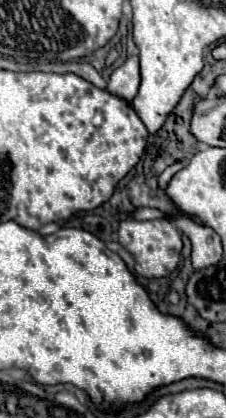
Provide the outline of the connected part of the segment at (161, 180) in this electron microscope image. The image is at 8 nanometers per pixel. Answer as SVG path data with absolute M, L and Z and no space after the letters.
M174 162L172 166L168 166L168 168L166 168L166 170L164 170L164 172L158 176L158 184L160 184L160 188L162 188L162 190L166 188L168 180L170 180L170 178L172 178L172 176L174 176L174 174L176 174L176 172L182 168L182 166L184 166L184 162Z

